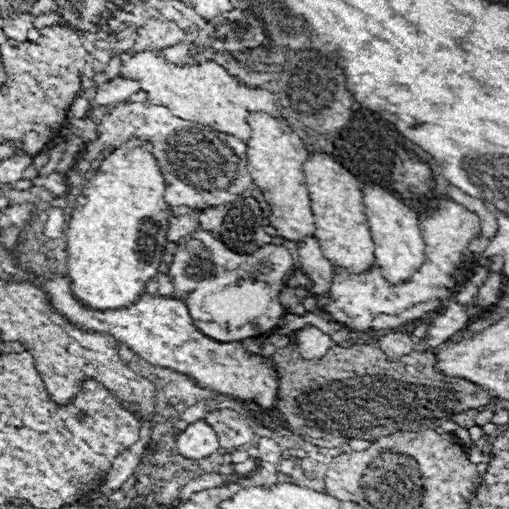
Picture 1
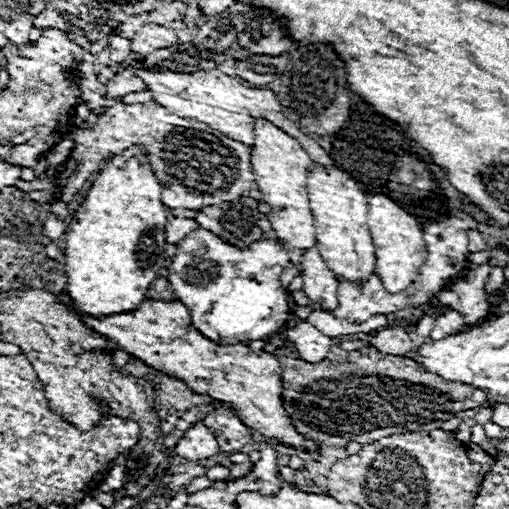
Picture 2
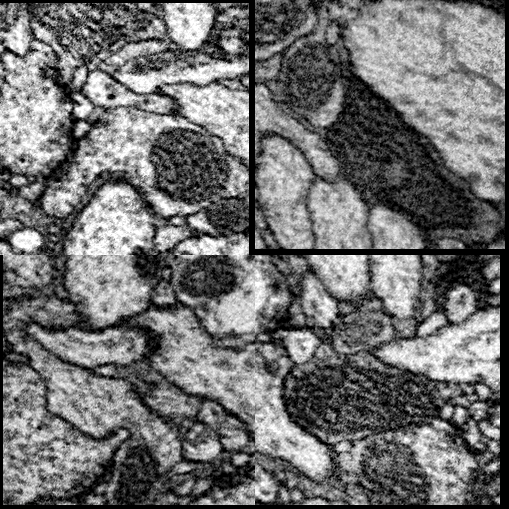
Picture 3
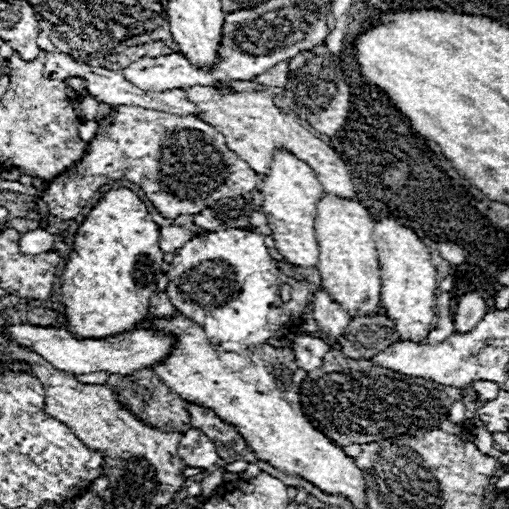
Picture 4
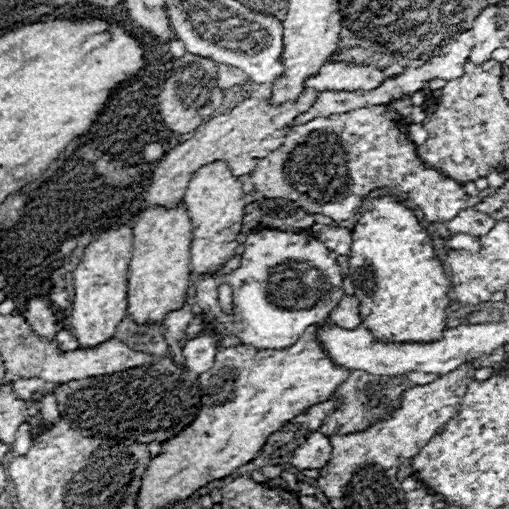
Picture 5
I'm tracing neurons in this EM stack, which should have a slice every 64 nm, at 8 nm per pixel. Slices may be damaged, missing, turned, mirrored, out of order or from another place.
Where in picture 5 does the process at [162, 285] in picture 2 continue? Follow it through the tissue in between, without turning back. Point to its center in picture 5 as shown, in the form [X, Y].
[345, 315]

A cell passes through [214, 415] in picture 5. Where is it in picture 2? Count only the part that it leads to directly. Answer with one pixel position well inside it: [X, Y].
[161, 334]

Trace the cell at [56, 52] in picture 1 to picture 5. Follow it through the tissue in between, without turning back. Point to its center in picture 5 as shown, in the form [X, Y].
[471, 130]

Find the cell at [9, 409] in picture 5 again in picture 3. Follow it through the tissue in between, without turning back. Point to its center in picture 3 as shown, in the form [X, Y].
[478, 411]

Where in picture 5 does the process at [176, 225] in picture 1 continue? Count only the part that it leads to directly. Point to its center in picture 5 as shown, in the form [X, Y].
[338, 239]

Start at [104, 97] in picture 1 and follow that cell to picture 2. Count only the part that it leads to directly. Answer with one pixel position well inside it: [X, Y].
[125, 83]

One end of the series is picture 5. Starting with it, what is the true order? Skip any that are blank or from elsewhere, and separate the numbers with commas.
5, 4, 3, 2, 1

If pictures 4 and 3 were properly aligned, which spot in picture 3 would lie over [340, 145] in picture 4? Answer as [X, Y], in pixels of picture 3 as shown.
[336, 139]

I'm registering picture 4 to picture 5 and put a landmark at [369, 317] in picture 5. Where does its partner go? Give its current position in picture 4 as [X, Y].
[139, 317]

